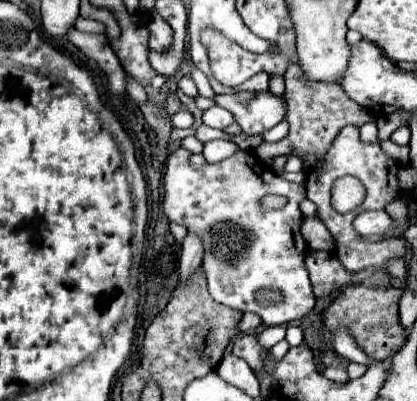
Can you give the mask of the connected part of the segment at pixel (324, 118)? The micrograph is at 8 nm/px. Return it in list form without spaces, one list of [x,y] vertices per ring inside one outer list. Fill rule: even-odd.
[[[290,63],[286,73],[286,121],[290,123],[290,133],[278,141],[278,143],[262,143],[256,149],[258,159],[274,158],[281,155],[300,155],[306,163],[306,167],[314,167],[322,161],[324,153],[328,151],[330,143],[334,141],[334,137],[340,133],[342,127],[346,125],[362,125],[372,121],[372,115],[360,107],[358,103],[352,103],[352,99],[348,99],[348,95],[344,93],[344,89],[338,83],[314,83],[312,79],[304,79],[304,73],[300,71],[298,63]]]

